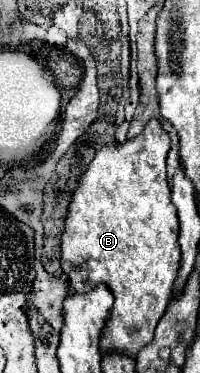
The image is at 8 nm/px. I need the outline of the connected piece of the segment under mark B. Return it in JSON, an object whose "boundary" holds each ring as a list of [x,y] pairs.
{"boundary":[[[152,119],[146,129],[126,141],[126,143],[114,143],[114,145],[106,145],[102,147],[96,157],[92,159],[90,167],[86,169],[84,177],[80,179],[80,185],[78,189],[74,191],[72,195],[72,201],[70,201],[70,207],[68,207],[68,215],[66,215],[66,231],[62,235],[62,269],[64,273],[68,275],[68,281],[70,285],[74,287],[76,293],[86,293],[86,291],[92,291],[98,283],[106,285],[112,295],[114,295],[114,307],[112,307],[112,315],[104,327],[104,333],[102,333],[102,339],[100,339],[100,351],[102,353],[110,353],[110,351],[116,351],[116,353],[126,353],[130,357],[136,357],[136,353],[148,345],[152,339],[154,339],[154,329],[160,321],[160,317],[164,315],[168,303],[172,301],[172,295],[174,295],[174,281],[176,281],[176,275],[178,275],[178,269],[180,269],[180,247],[178,247],[178,215],[176,215],[176,207],[172,205],[172,199],[170,199],[170,187],[168,187],[168,179],[166,179],[166,155],[170,151],[170,137],[168,133],[164,133],[162,125]]]}

